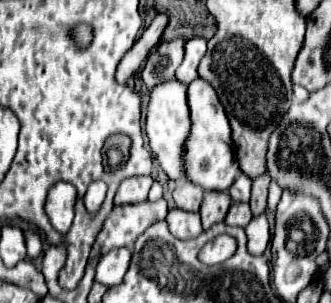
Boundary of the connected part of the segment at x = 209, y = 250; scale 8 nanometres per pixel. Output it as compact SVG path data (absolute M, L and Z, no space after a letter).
M222 234L222 236L216 236L212 242L208 242L200 254L198 254L198 260L206 266L216 266L216 264L222 264L230 258L230 254L236 252L236 240L228 234Z

